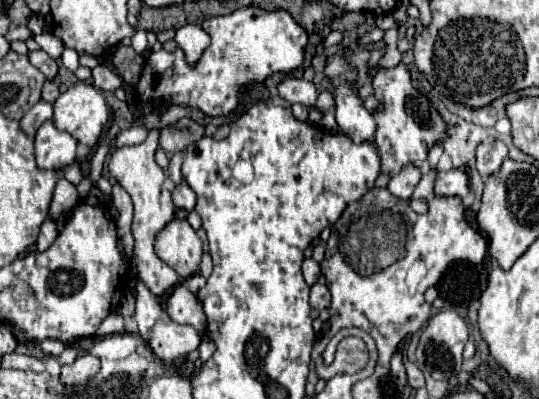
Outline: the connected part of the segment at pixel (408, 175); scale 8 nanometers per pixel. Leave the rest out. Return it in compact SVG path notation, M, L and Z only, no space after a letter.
M405 166L397 176L393 176L393 178L389 180L387 190L389 190L393 196L409 202L409 200L411 200L411 194L413 194L413 188L417 186L419 178L421 178L421 170L419 170L419 168L415 168L415 166Z

